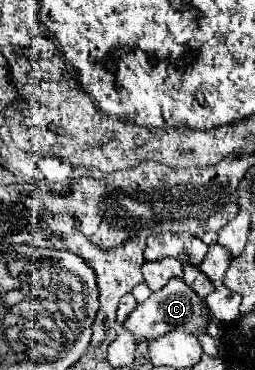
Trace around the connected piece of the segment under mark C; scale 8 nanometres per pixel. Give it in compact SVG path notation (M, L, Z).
M169 280L167 286L163 286L163 290L153 292L143 304L139 304L135 308L135 312L129 314L125 328L137 336L139 340L155 340L167 332L179 330L179 332L187 332L187 334L205 334L207 332L207 324L209 324L209 316L199 316L199 312L203 312L205 302L199 300L199 296L195 296L195 292L191 292L191 288L187 288L187 284L183 284L183 280Z

